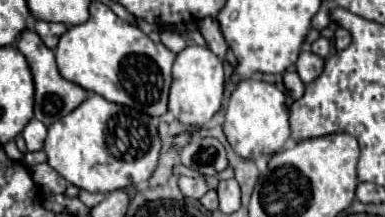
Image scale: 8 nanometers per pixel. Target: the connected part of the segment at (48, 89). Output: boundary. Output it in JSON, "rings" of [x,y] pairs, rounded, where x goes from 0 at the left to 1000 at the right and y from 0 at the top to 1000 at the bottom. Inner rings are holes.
{"rings":[[[65,138],[55,157],[55,175],[44,184],[44,221],[70,267],[75,313],[86,332],[86,378],[91,378],[91,544],[106,553],[117,581],[132,581],[143,562],[143,544],[153,553],[158,535],[174,535],[179,516],[190,516],[190,498],[200,498],[200,479],[226,461],[226,415],[216,415],[195,378],[169,369],[153,341],[138,230],[117,221],[117,203],[106,203],[106,175],[86,138]]]}

